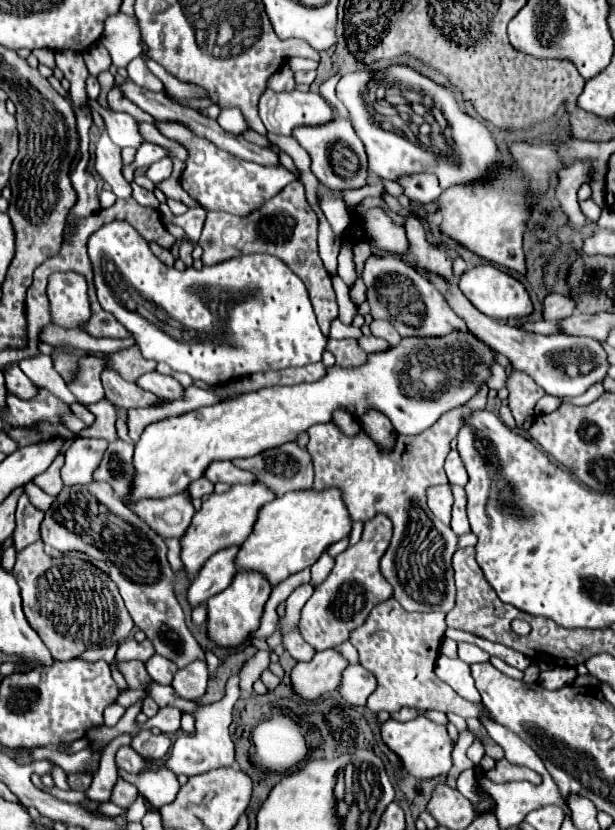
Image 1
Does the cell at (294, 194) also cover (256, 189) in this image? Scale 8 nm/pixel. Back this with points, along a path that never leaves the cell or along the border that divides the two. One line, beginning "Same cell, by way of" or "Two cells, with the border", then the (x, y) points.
Two cells, with the border (247, 215), (267, 204), (268, 200), (271, 200), (276, 194), (283, 191), (285, 187), (288, 187), (288, 184), (298, 179)

